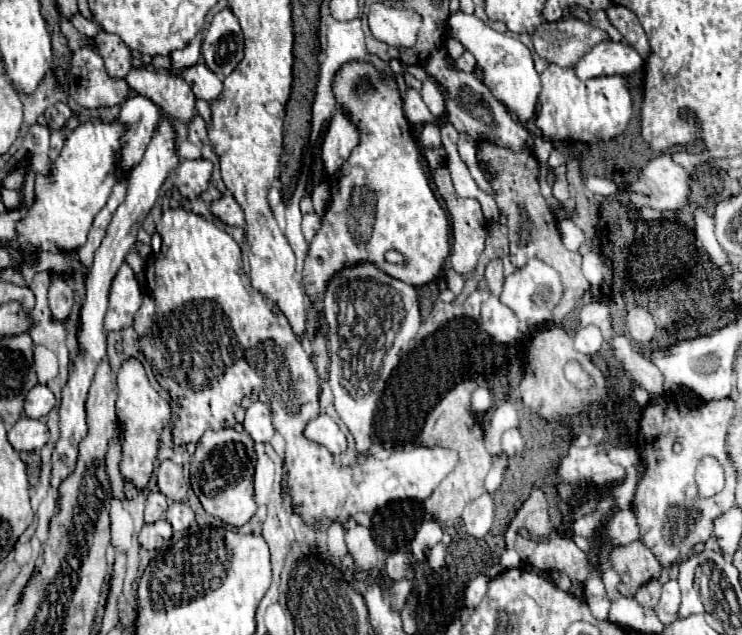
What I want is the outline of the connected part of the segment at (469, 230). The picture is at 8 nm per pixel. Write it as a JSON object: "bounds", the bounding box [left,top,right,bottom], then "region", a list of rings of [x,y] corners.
{"bounds":[433,167,487,273],"region":[[[439,167],[433,171],[433,181],[437,185],[437,191],[441,193],[443,201],[445,201],[445,207],[449,211],[449,219],[451,219],[451,235],[453,235],[453,241],[451,241],[451,253],[449,253],[449,265],[457,271],[457,273],[471,273],[477,265],[477,259],[479,255],[483,253],[485,249],[485,237],[487,237],[487,221],[483,219],[483,213],[481,213],[481,205],[477,199],[463,199],[463,197],[457,197],[455,189],[453,189],[453,183],[451,183],[451,177],[449,177],[449,171],[447,167]]]}

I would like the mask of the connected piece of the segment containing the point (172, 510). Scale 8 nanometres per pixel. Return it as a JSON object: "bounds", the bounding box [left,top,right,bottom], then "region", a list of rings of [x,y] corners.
{"bounds":[167,503,195,531],"region":[[[171,503],[167,509],[167,521],[173,525],[173,531],[187,531],[195,523],[195,513],[187,503]]]}

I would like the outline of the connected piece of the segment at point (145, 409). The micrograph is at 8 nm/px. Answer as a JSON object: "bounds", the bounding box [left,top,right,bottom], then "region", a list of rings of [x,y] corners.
{"bounds":[117,357,171,491],"region":[[[131,357],[125,359],[117,371],[117,419],[125,429],[123,441],[123,459],[121,459],[121,473],[127,481],[131,481],[139,491],[143,491],[151,479],[157,453],[159,453],[159,439],[163,429],[169,425],[171,419],[171,405],[165,401],[149,383],[149,377],[139,359]]]}

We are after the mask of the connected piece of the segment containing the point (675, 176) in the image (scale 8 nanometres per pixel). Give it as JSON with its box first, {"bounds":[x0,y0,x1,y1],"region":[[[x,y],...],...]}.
{"bounds":[627,153,691,217],"region":[[[663,153],[659,157],[653,157],[641,171],[641,175],[637,177],[637,181],[631,181],[631,185],[627,187],[627,195],[629,201],[635,209],[641,207],[649,207],[655,209],[659,213],[663,213],[663,217],[673,217],[675,211],[683,209],[685,205],[689,205],[689,197],[691,197],[691,185],[689,185],[689,173],[677,165],[669,153]]]}

